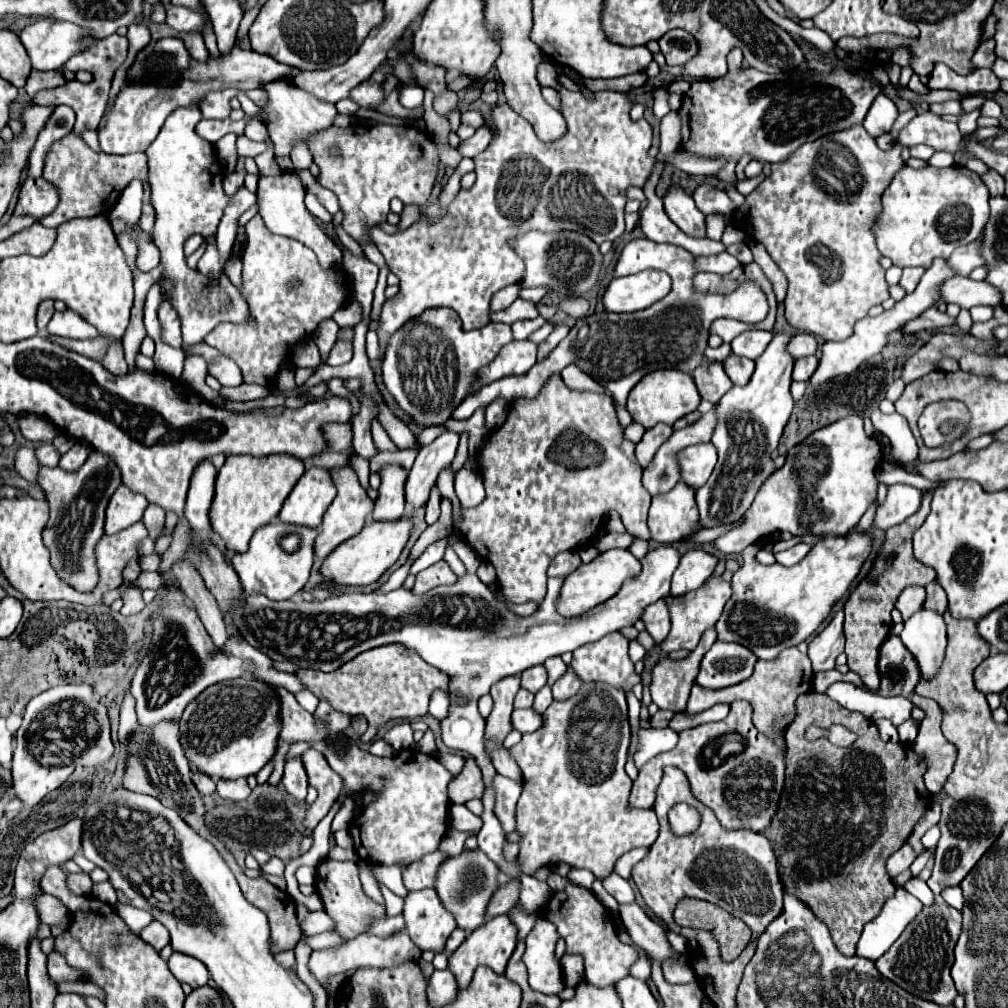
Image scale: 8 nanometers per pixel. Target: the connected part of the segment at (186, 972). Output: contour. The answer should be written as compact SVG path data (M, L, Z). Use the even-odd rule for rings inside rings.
M172 953L172 957L168 959L168 967L180 983L188 983L194 989L206 985L210 979L208 969L196 957L190 957L190 955Z

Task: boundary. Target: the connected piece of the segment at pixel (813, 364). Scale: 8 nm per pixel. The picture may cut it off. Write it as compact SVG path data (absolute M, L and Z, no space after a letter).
M816 355L796 359L792 379L794 379L794 381L808 381L808 379L812 377L812 373L816 371L816 367L818 367L818 357L816 357Z

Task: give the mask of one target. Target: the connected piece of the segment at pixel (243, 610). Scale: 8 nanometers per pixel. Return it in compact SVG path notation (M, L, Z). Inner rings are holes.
M458 541L454 545L456 555L466 565L466 575L460 577L454 585L442 585L428 591L422 597L414 597L408 589L400 587L386 595L378 593L352 593L338 595L328 601L270 601L264 595L248 595L244 601L236 601L236 607L224 617L226 623L234 623L242 637L256 649L264 651L274 661L290 661L298 667L312 667L324 673L336 671L346 661L356 657L362 651L380 647L386 643L400 643L408 649L414 649L426 663L442 669L450 675L450 689L454 699L450 703L450 713L442 725L442 741L446 747L456 751L470 753L482 769L484 775L484 813L482 829L478 833L478 849L486 853L498 867L508 873L518 873L516 865L510 865L502 857L502 845L506 835L500 827L500 821L492 813L494 793L490 791L492 777L496 769L484 755L484 719L478 713L478 699L490 691L490 685L508 675L518 675L528 667L544 663L548 657L574 651L580 645L602 639L604 635L618 631L622 627L634 625L644 609L656 603L662 597L670 595L670 577L678 567L678 551L674 547L658 547L650 551L640 563L642 573L632 581L626 581L618 595L610 601L590 609L578 617L562 617L556 609L560 593L560 577L548 579L548 593L530 617L518 617L502 599L498 599L476 575L480 567L480 557L466 545ZM458 697L468 697L468 703L458 705Z

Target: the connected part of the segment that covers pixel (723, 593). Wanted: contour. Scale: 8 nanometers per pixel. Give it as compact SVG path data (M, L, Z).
M710 577L700 589L686 593L684 597L670 597L670 619L672 619L672 629L668 633L668 637L662 641L662 651L670 653L676 649L688 649L694 651L702 633L710 627L716 625L718 617L722 615L722 609L726 605L726 601L730 599L732 589L730 583L724 583L722 577Z

